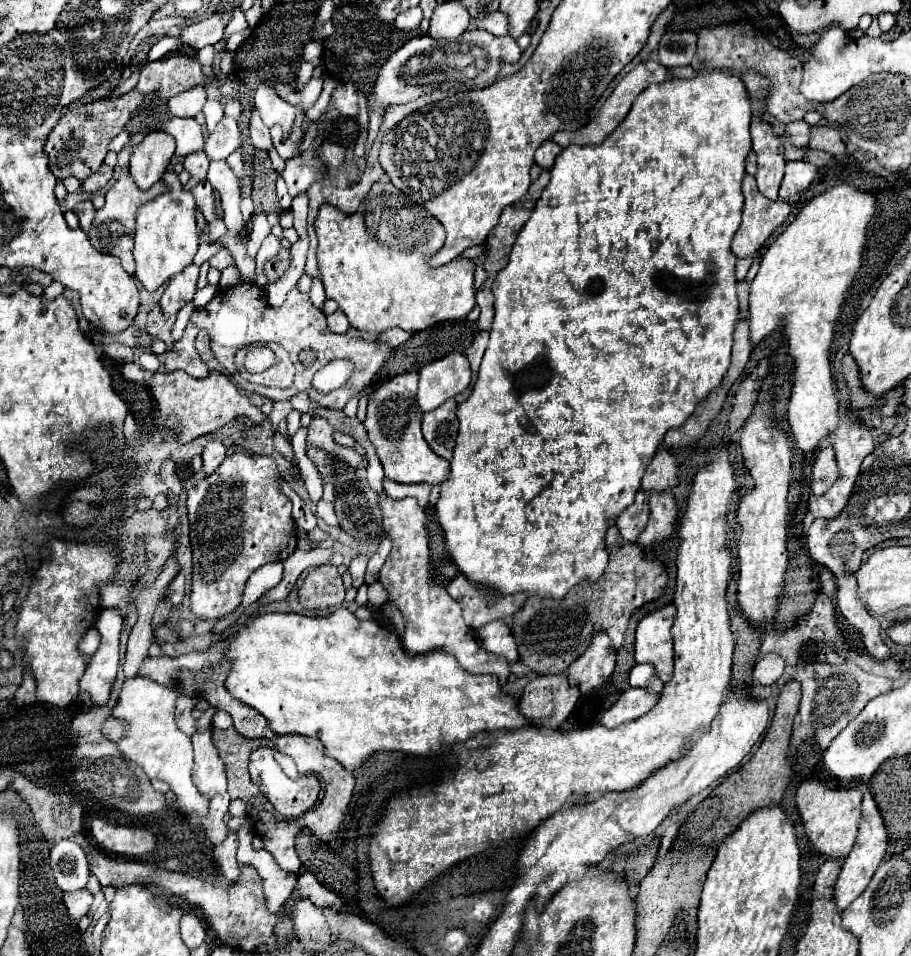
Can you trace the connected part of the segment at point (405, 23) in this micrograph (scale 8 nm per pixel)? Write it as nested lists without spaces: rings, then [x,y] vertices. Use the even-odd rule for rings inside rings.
[[[413,7],[413,9],[407,9],[403,11],[397,19],[395,19],[395,27],[401,29],[401,31],[413,31],[419,27],[423,19],[423,13],[421,13],[421,7]]]

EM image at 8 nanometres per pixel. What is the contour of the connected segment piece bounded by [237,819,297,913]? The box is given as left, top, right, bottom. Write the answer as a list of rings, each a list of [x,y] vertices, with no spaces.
[[[249,819],[239,829],[237,837],[239,837],[237,861],[239,863],[249,863],[249,865],[253,865],[257,869],[257,873],[263,879],[263,893],[265,893],[265,899],[267,899],[267,911],[269,913],[277,913],[277,909],[281,909],[283,903],[293,893],[293,887],[297,883],[297,873],[281,869],[277,865],[275,857],[267,849],[255,851],[251,847],[253,825],[251,825]]]

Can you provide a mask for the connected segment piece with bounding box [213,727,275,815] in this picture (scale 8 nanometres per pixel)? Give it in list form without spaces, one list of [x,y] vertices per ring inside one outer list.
[[[229,727],[225,731],[213,729],[213,743],[219,749],[219,757],[225,761],[225,771],[229,779],[229,795],[231,799],[241,799],[247,805],[247,813],[259,811],[275,811],[267,797],[259,791],[259,787],[249,777],[249,753],[259,749],[261,745],[275,749],[273,741],[267,739],[245,739],[235,735],[235,729]]]

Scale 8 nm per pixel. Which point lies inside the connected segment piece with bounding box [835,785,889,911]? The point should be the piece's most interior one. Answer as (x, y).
(871, 844)

